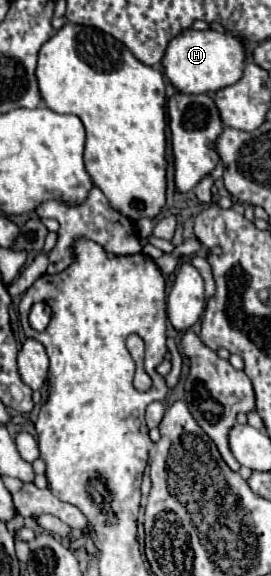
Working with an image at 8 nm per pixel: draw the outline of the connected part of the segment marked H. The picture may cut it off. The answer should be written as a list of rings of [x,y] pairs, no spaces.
[[[186,29],[174,41],[170,41],[166,49],[166,57],[162,59],[164,73],[172,81],[172,85],[182,93],[214,93],[222,87],[234,85],[246,67],[246,47],[240,37],[230,31],[194,31]]]

